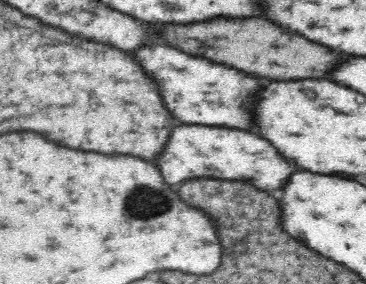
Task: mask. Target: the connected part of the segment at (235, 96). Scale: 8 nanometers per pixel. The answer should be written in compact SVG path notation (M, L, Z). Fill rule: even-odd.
M141 45L131 51L131 57L143 69L143 73L155 81L157 93L173 119L179 119L181 123L249 129L245 103L249 103L249 91L257 87L255 79L231 67L215 65L205 59L195 59L163 45Z

